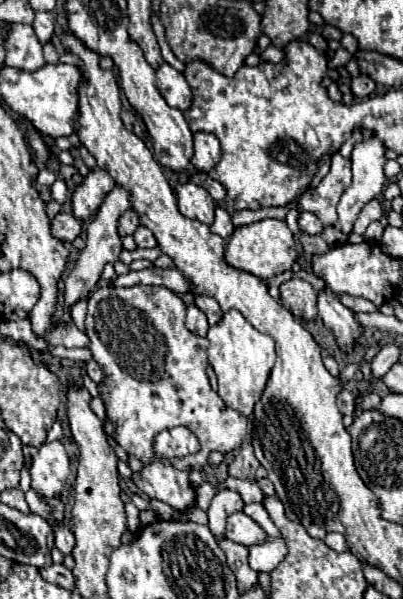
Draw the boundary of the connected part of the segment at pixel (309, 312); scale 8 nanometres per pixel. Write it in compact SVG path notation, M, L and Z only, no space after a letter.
M291 279L283 283L279 289L281 289L281 303L287 311L291 311L295 317L307 323L317 319L317 291L311 287L309 281Z

